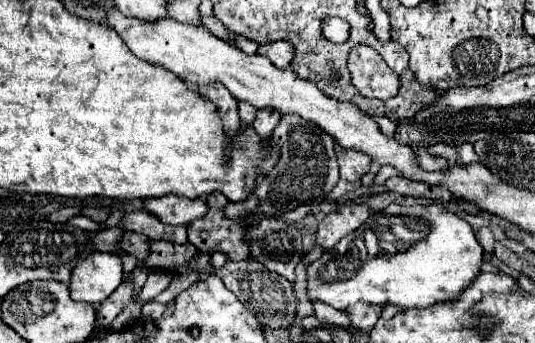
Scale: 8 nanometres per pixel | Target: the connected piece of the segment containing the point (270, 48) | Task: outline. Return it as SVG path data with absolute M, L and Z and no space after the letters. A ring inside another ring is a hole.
M269 42L265 46L259 46L257 50L261 56L267 56L277 68L287 68L293 60L293 46L289 42Z

